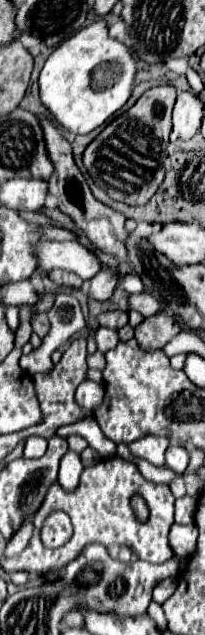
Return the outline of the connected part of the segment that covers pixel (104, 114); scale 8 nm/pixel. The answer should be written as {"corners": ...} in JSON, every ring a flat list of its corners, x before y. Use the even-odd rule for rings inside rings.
{"corners":[[96,21,66,39,40,71,40,101,70,133,86,135,114,115,130,97,136,59,130,49,108,35,106,23]]}

